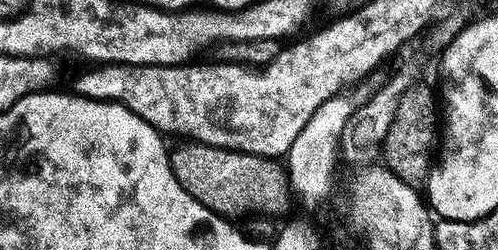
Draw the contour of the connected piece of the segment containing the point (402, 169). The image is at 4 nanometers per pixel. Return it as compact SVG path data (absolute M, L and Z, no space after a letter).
M414 88L408 90L406 94L399 100L397 111L395 112L394 123L387 132L383 147L383 162L386 167L394 172L397 177L402 178L404 182L410 184L421 184L429 176L431 169L431 157L429 153L434 153L435 143L439 138L439 98L436 93L433 94L429 90L421 90L422 88Z

